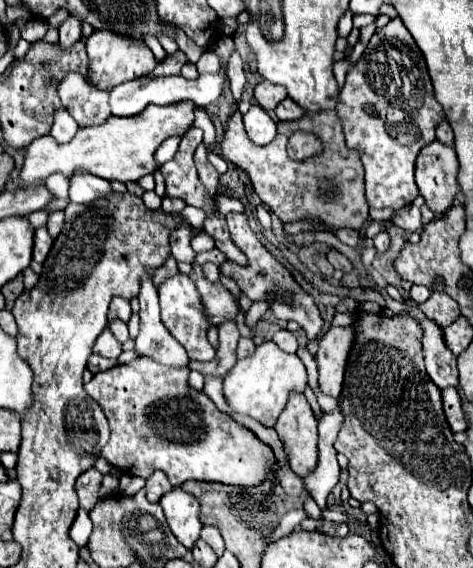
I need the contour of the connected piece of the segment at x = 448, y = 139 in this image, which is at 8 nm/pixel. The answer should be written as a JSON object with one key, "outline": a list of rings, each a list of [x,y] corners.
{"outline":[[[442,120],[438,124],[438,128],[436,128],[436,140],[440,140],[446,146],[454,146],[454,134],[452,134],[452,128],[450,128],[450,124],[446,120]]]}

